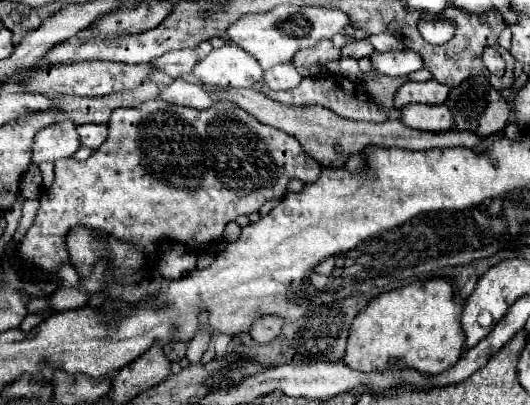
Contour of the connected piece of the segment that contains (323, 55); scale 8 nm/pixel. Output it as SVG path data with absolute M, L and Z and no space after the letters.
M323 40L313 48L297 52L291 64L295 68L309 68L309 66L325 66L329 60L339 60L339 48L335 48L329 40Z

